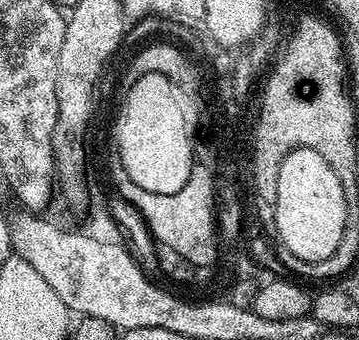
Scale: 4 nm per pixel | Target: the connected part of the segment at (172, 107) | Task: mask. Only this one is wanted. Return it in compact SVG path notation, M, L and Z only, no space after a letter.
M145 73L145 77L134 80L130 86L119 111L119 120L115 123L115 143L119 146L117 162L133 182L141 185L141 189L149 189L149 193L177 193L177 189L189 181L189 173L195 163L195 149L186 123L188 112L185 103L179 100L180 88L161 73Z

